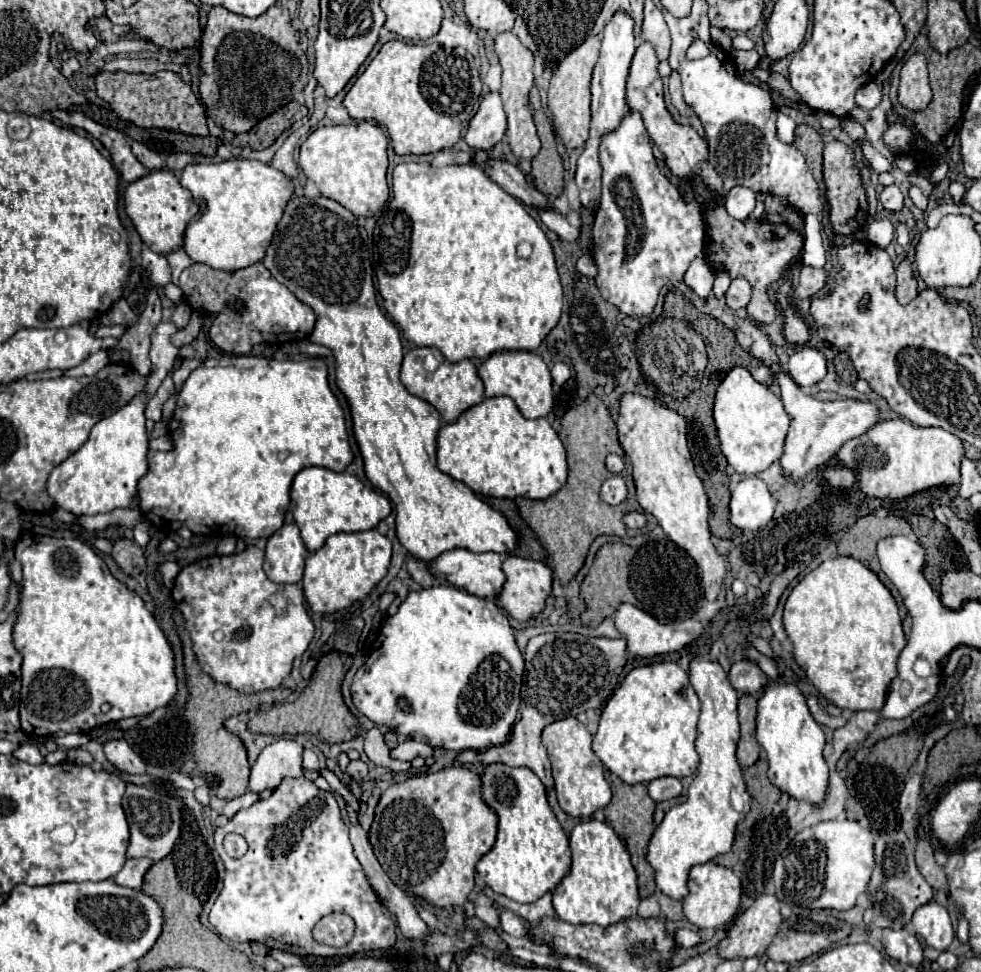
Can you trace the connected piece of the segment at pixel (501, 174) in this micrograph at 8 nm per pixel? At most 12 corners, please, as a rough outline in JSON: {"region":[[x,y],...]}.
{"region":[[508,161],[486,171],[504,191],[532,207],[550,207]]}

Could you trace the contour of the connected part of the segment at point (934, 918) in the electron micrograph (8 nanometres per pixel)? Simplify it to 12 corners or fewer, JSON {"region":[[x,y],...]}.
{"region":[[920,907],[912,929],[930,947],[946,951],[954,939],[946,907]]}

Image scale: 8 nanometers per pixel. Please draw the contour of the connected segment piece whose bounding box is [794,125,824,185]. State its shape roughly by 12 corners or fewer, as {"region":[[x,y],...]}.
{"region":[[810,125],[796,127],[796,149],[822,185],[824,141]]}

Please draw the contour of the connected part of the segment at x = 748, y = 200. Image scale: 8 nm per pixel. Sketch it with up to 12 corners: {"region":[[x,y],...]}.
{"region":[[732,187],[724,201],[734,219],[746,219],[754,211],[756,193]]}

